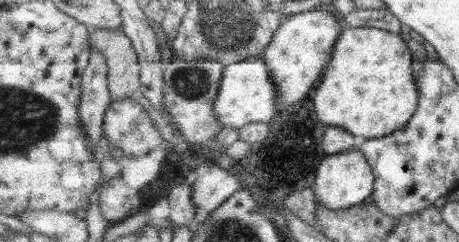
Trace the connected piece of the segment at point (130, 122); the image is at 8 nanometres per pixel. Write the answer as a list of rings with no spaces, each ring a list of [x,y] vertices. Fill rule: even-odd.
[[[136,98],[110,104],[103,124],[109,143],[121,148],[126,157],[146,155],[164,141]]]

